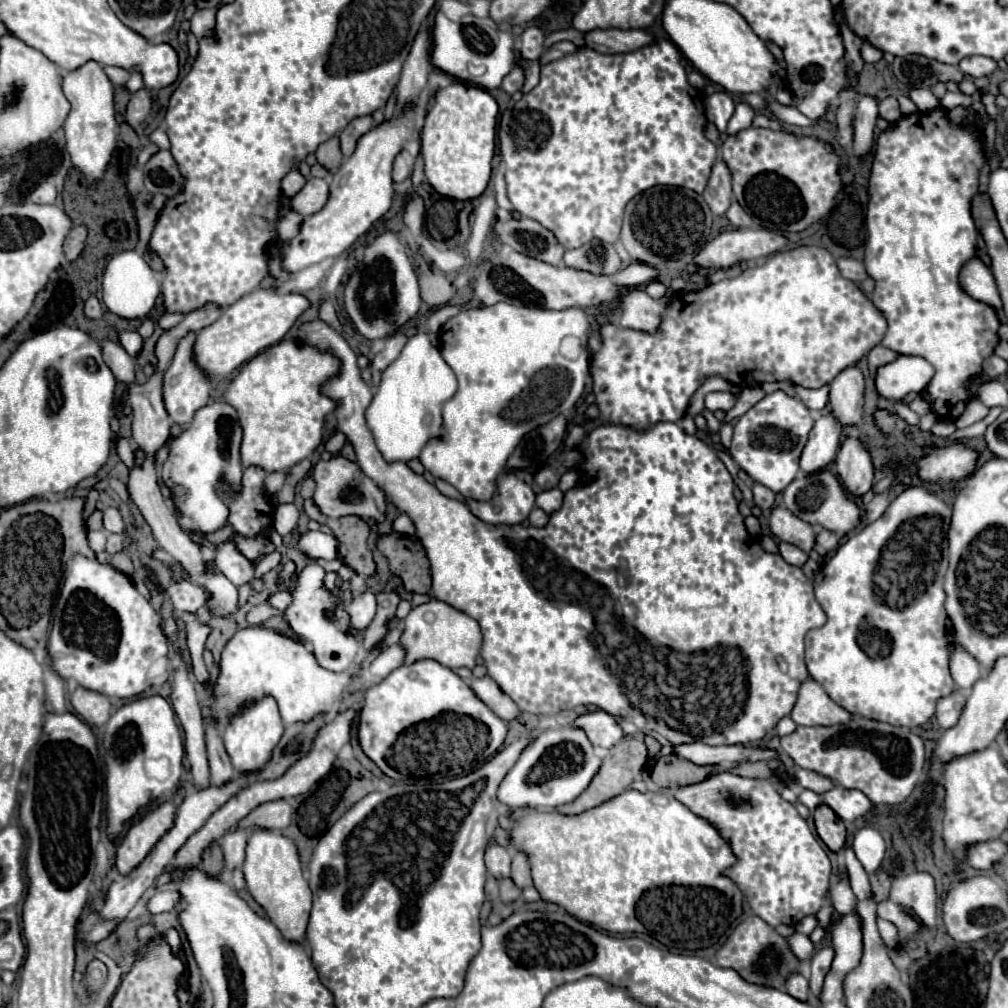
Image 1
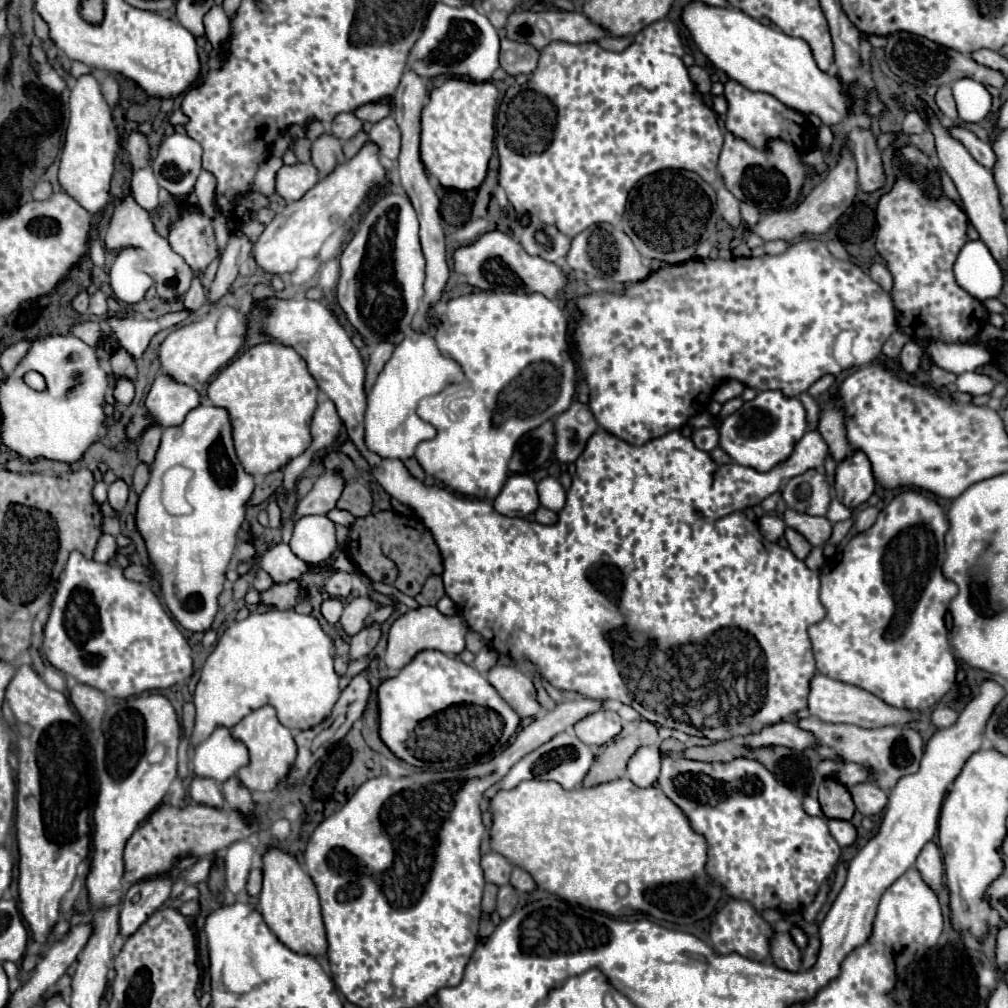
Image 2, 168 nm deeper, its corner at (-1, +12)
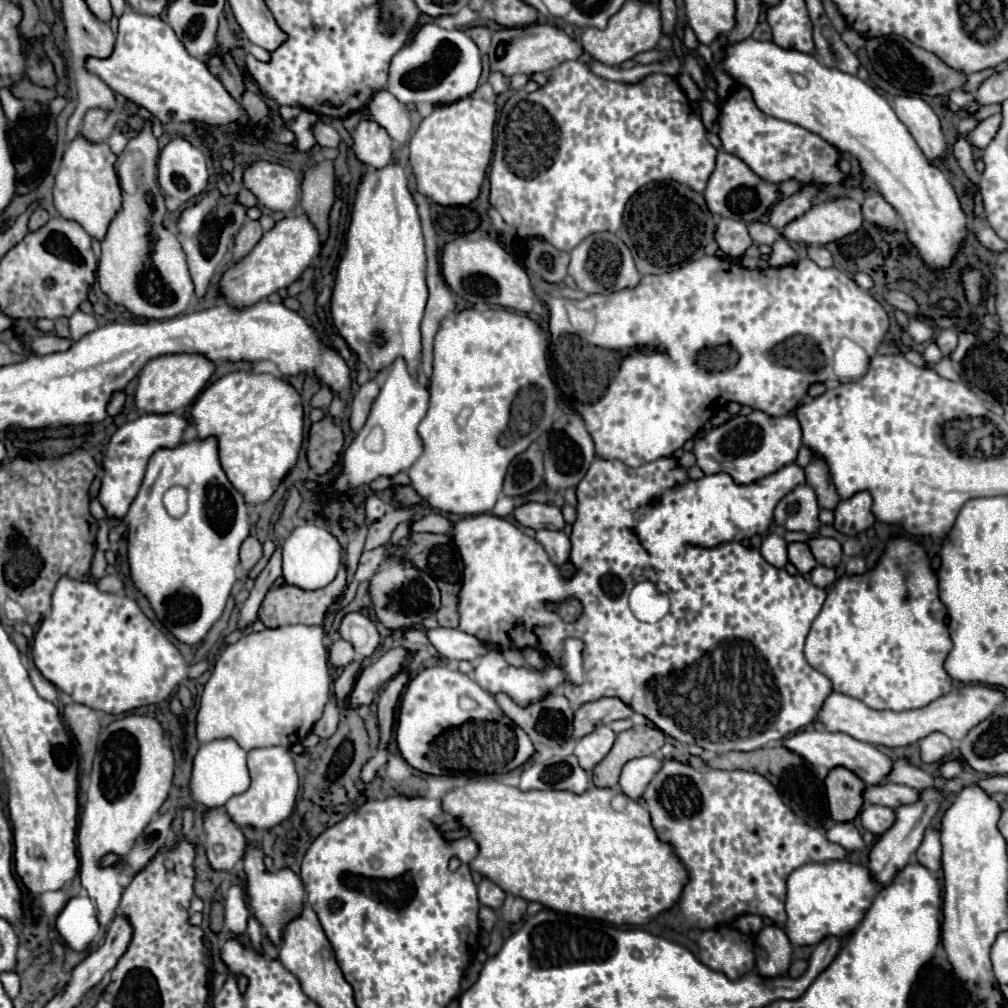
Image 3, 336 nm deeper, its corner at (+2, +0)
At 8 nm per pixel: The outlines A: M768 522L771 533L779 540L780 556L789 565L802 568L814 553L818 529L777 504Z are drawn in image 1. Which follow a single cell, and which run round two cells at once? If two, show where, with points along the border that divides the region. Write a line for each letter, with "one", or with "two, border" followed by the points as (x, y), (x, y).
A: two, border (779, 542), (784, 541), (795, 544), (810, 555)

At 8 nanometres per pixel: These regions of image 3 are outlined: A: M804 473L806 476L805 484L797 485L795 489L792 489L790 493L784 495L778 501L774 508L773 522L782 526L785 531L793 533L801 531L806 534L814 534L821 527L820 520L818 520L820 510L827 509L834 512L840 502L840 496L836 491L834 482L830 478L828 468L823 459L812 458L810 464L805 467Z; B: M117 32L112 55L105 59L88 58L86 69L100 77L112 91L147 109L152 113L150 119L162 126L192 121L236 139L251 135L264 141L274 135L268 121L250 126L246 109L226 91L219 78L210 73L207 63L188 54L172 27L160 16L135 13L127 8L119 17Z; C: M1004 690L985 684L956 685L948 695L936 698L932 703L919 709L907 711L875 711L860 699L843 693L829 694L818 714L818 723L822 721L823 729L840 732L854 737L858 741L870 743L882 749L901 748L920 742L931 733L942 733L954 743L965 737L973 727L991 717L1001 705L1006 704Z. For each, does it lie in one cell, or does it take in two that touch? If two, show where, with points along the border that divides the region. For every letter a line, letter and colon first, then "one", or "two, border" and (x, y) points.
A: two, border (805, 484), (813, 491), (817, 504), (821, 508)
B: one
C: one

